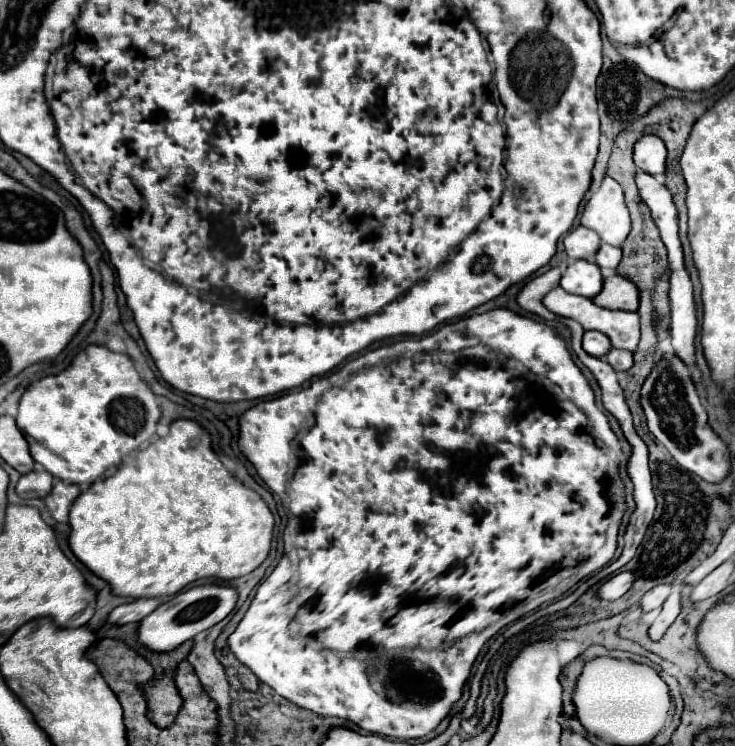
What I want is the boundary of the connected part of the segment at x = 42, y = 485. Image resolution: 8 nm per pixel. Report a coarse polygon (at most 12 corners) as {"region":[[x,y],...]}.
{"region":[[29,472],[17,482],[21,498],[45,498],[49,472]]}

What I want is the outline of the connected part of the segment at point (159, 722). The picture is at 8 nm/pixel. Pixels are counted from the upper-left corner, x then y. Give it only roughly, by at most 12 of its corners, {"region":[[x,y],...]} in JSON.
{"region":[[193,640],[159,654],[135,642],[133,648],[155,668],[143,686],[149,720],[157,728],[175,722],[183,698],[175,670]]}

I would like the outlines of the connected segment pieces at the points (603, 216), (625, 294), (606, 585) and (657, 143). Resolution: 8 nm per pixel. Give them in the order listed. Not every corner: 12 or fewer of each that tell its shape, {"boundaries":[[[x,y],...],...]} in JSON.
{"boundaries":[[[603,178],[581,224],[623,246],[631,220],[623,190]],[[613,274],[593,302],[609,310],[639,308],[639,288]],[[619,572],[599,586],[601,600],[617,600],[633,586],[631,572]],[[649,134],[635,144],[639,170],[661,178],[667,148]]]}

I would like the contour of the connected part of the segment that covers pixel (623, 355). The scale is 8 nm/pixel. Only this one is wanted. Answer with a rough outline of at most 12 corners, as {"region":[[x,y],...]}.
{"region":[[613,348],[605,360],[617,372],[633,366],[633,354]]}

